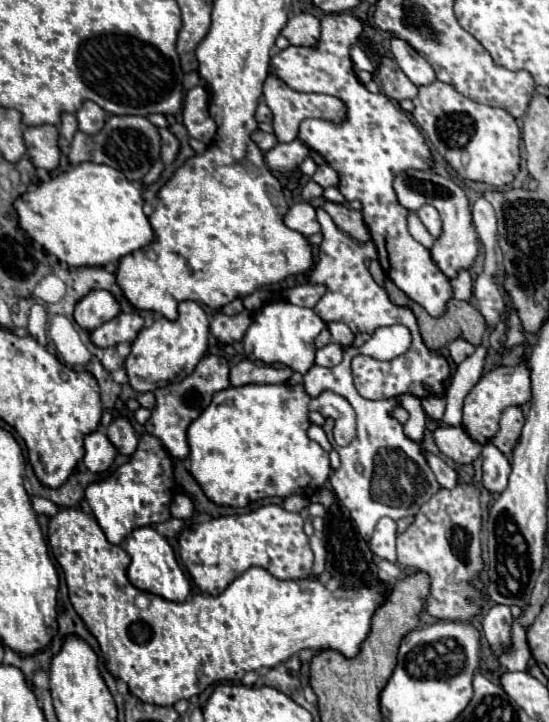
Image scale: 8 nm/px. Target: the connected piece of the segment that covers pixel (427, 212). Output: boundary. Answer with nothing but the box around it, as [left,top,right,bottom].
[417,205,441,237]

